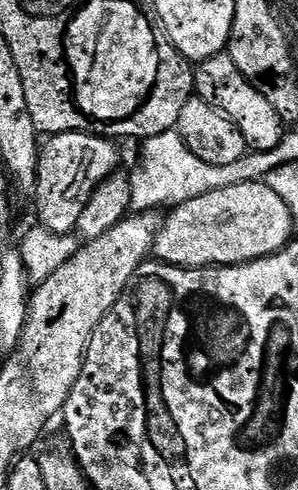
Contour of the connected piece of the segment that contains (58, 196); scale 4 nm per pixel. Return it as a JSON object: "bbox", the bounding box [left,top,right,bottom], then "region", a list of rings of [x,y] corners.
{"bbox":[34,131,120,235],"region":[[[81,131],[53,135],[47,142],[40,152],[34,188],[36,215],[40,218],[37,220],[39,226],[54,234],[71,235],[76,231],[82,209],[86,209],[86,201],[90,201],[96,186],[117,170],[116,162],[120,155],[113,140],[99,135],[84,135]]]}

